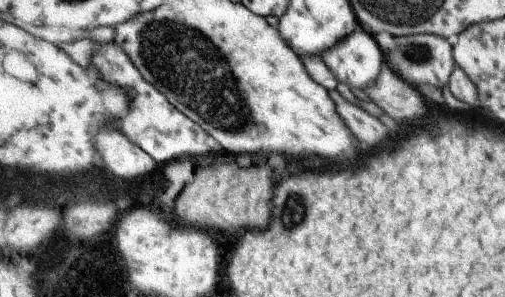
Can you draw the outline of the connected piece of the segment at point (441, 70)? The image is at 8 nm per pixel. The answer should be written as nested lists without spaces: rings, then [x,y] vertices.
[[[421,33],[395,37],[395,42],[399,44],[399,48],[386,54],[386,62],[389,62],[391,68],[405,81],[417,88],[427,84],[427,86],[437,86],[441,89],[449,84],[449,78],[457,66],[454,41],[439,35]]]

